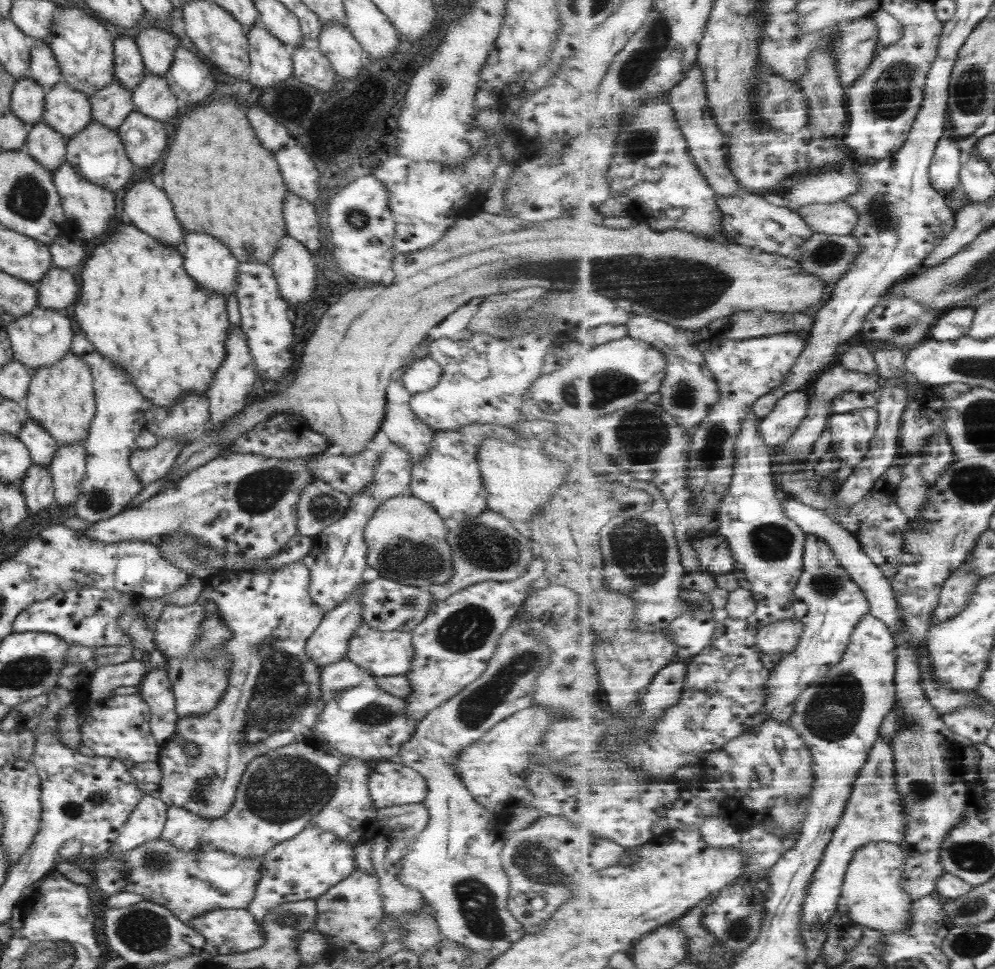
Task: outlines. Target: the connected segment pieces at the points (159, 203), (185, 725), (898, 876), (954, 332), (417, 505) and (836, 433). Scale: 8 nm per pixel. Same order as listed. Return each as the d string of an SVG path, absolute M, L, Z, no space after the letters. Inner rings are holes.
M139 178L125 191L121 212L137 230L157 238L163 246L181 247L181 226L177 224L169 200L149 178Z
M292 562L291 564L281 565L276 569L275 572L269 574L261 574L260 572L251 572L250 570L227 570L225 568L218 571L217 575L214 577L205 577L203 581L203 588L199 593L199 596L195 599L195 602L188 604L187 606L175 606L175 605L165 605L159 618L155 621L153 633L153 642L155 649L157 649L162 655L166 657L182 656L188 654L190 650L194 648L194 642L198 640L200 636L200 624L204 619L204 612L206 612L206 602L213 601L216 606L216 611L219 616L222 617L222 621L226 624L226 627L230 630L230 639L224 644L227 647L228 653L226 654L226 660L228 660L228 681L225 687L224 693L219 697L217 701L217 708L213 711L209 711L209 714L203 714L203 716L193 716L189 718L181 718L181 720L176 721L175 729L177 729L177 735L179 739L185 739L189 743L193 743L197 749L199 749L199 755L197 758L189 759L181 746L175 742L175 740L167 740L159 746L158 751L158 765L161 768L161 782L159 782L159 788L156 792L156 797L165 803L165 806L176 806L177 808L183 808L188 810L191 814L196 814L197 816L203 816L211 820L212 818L219 818L222 814L226 813L226 810L230 809L233 804L233 799L238 786L241 781L241 776L243 775L245 766L250 760L256 758L257 756L266 754L269 750L279 749L287 744L293 742L313 742L313 736L311 729L313 729L313 723L317 719L317 715L321 712L322 700L320 698L320 686L319 677L320 669L316 664L313 664L304 653L305 641L309 638L309 635L317 628L319 621L322 617L322 610L314 605L314 602L310 600L309 593L307 589L309 587L309 573L307 567L301 562Z
M886 841L871 842L857 850L842 886L842 902L847 905L851 918L856 923L885 933L908 930L908 926L912 925L912 904L915 900L900 884L904 881L905 862L909 859L900 844Z
M958 308L949 311L930 330L930 337L938 341L956 341L969 334L976 311L974 308Z
M412 494L407 497L398 495L384 500L374 510L374 514L362 530L366 544L366 565L377 570L379 577L418 589L427 590L431 584L447 582L452 573L451 547L445 540L447 524L428 504Z
M876 407L829 417L831 447L841 466L854 468L865 460L879 424L880 413Z

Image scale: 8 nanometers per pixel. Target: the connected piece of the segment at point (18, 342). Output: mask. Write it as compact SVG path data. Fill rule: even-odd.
M35 307L29 314L23 314L21 318L11 320L7 326L5 326L5 332L10 342L10 348L12 350L12 358L21 362L23 367L37 371L37 367L45 367L47 365L55 365L55 362L59 362L61 358L68 353L71 346L72 336L71 322L67 318L64 312L59 310L41 310L41 307ZM35 318L47 318L53 328L51 332L47 334L37 335L31 330L31 322Z

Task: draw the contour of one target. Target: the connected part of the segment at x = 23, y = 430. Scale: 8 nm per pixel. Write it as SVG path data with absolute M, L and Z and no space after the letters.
M26 418L26 421L22 423L22 427L19 429L16 437L29 451L32 464L48 467L58 447L53 438L51 438L36 422L37 420Z

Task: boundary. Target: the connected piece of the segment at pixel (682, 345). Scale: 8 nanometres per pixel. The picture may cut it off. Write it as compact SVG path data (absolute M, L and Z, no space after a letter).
M632 312L626 325L631 337L651 342L653 346L664 351L669 362L668 376L665 378L664 385L658 390L659 402L669 414L678 419L681 426L693 433L698 424L701 424L710 413L711 407L719 402L720 397L719 383L706 364L704 354L694 347L692 336L688 332L651 316L635 315Z

